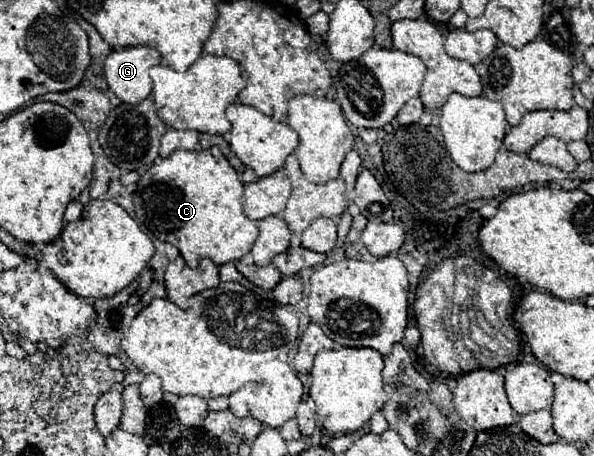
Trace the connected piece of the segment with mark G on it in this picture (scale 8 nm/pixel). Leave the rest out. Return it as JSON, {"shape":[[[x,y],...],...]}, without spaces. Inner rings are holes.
{"shape":[[[127,47],[113,51],[105,59],[105,77],[109,89],[125,103],[137,105],[153,91],[149,69],[161,63],[161,53],[155,47]]]}

